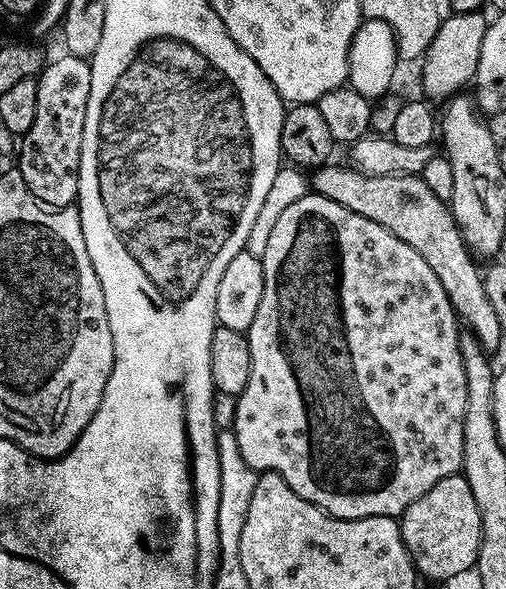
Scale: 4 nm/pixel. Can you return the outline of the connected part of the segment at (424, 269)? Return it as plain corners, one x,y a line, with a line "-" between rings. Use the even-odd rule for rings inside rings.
308,193
300,201
296,201
296,205
291,205
276,220
276,225
272,228
272,237
268,237
268,249
264,249
260,258
264,269
264,293
260,296
260,306
256,309
256,318
252,321
250,328
245,331
248,349
252,353
252,373
248,373
248,385
244,385
244,389
237,395
232,428
236,437
236,445
240,447
240,457
253,471
259,473
275,471
280,477
284,477
284,481
296,494
304,497
304,501
316,505
327,515
335,515
337,519
363,519
377,515
400,517
408,509
408,505
412,505
412,501
420,501
420,497
424,497
424,493
428,493
428,489
432,489
432,485
436,485
436,481
444,481
444,477
459,474
464,461
464,413
468,401
468,381
464,379
464,361
460,359
460,341
458,340
460,320
454,314
452,305
448,301
448,293
444,293
444,285
440,285
440,281
437,279
436,273
432,273
428,261
424,261
424,257
420,257
420,253
416,253
416,249
412,249
412,245
408,245
404,241
400,241
400,237
388,233
388,229
384,229
384,225
376,225
376,221
368,221
368,217
364,217
360,213
352,213
352,209
344,209
344,205
317,193

